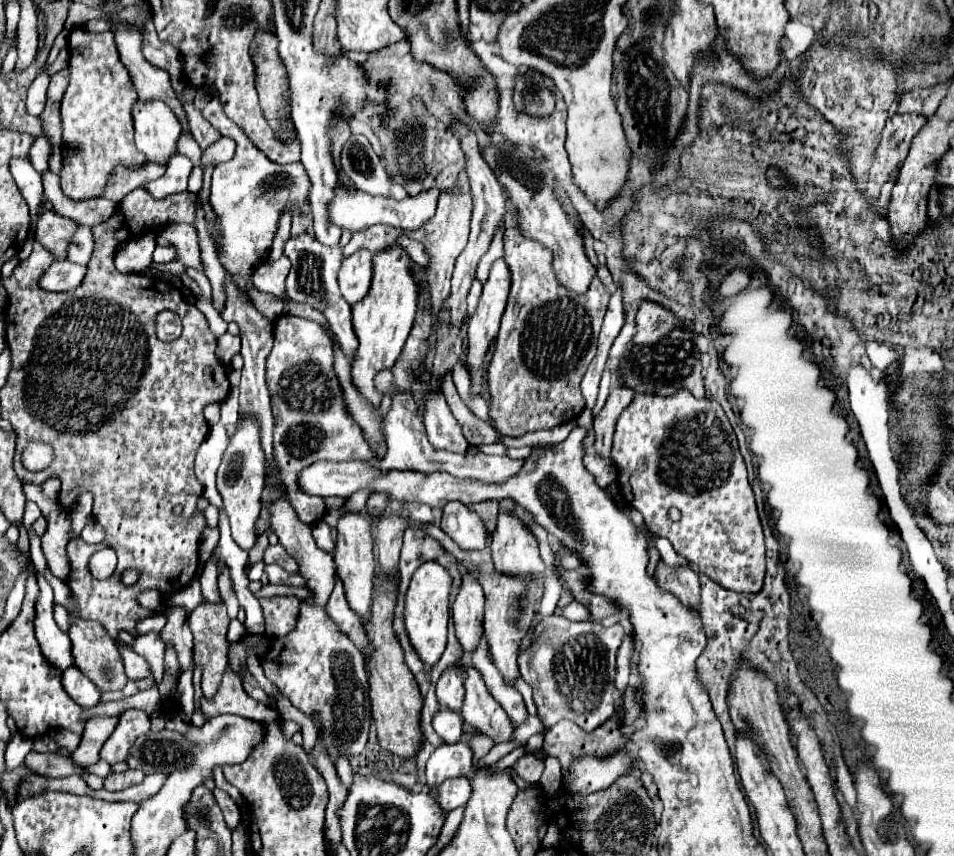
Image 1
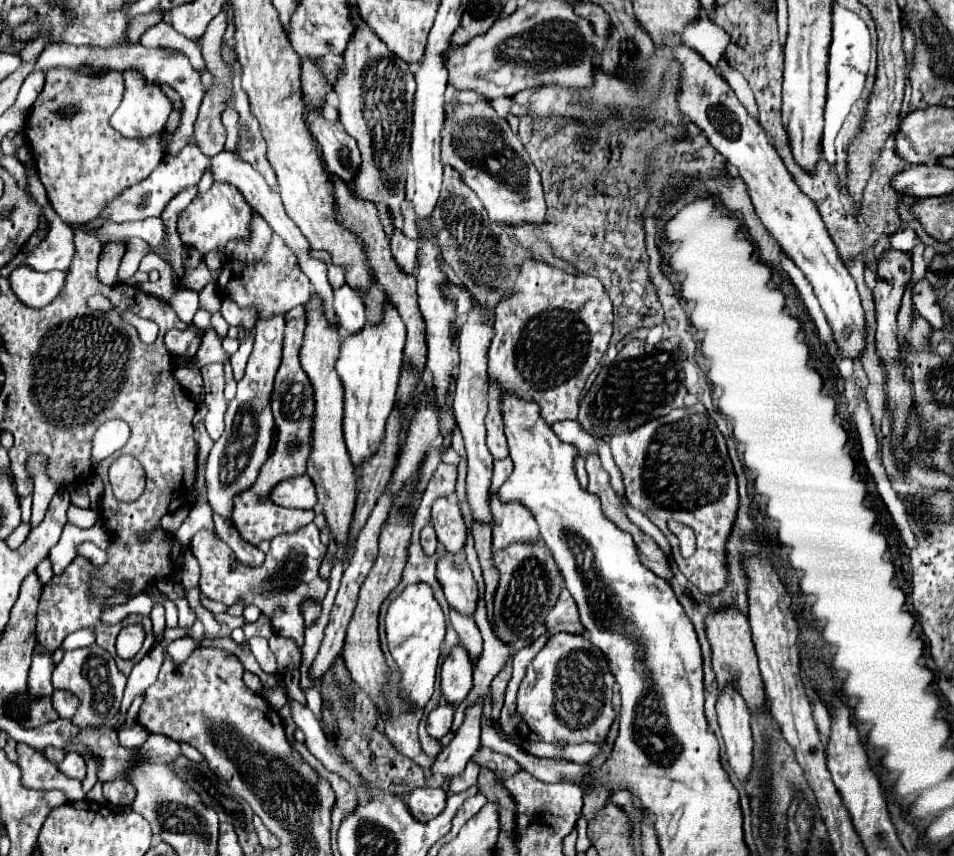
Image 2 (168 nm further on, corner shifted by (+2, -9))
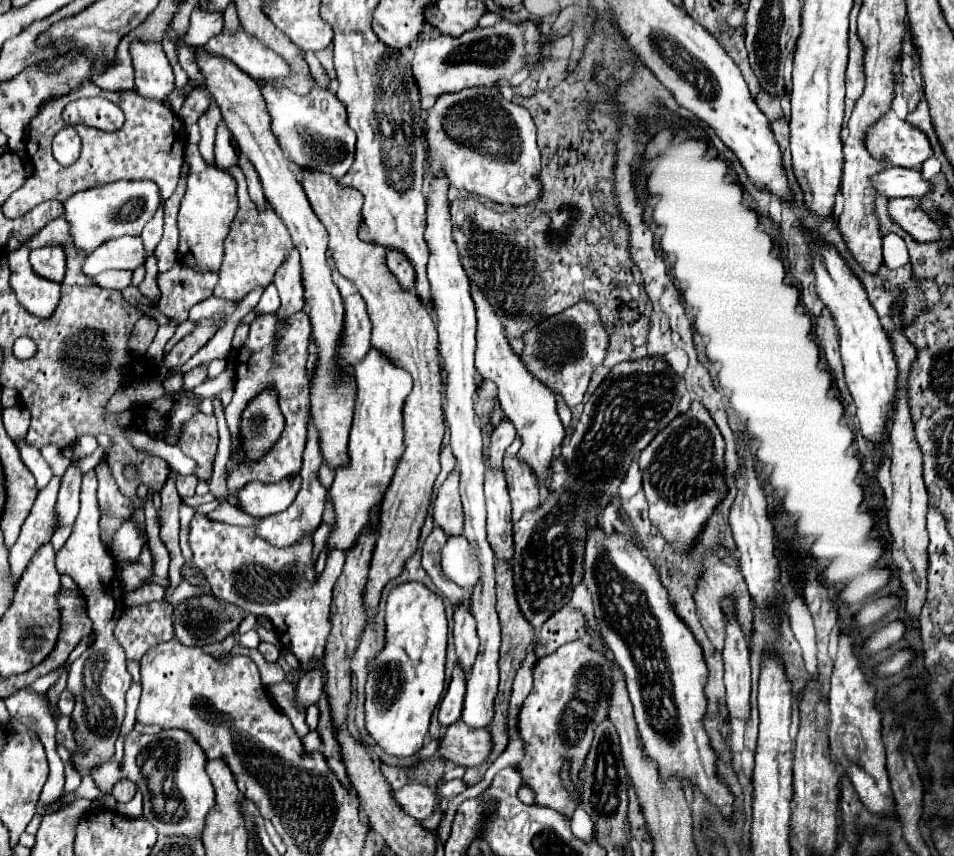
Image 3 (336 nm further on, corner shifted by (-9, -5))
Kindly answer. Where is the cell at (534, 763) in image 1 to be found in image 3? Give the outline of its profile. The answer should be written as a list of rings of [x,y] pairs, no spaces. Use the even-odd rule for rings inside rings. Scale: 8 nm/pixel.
[[[463,721],[449,725],[439,739],[439,757],[463,767],[481,765],[493,749],[493,741],[487,729],[467,729]]]

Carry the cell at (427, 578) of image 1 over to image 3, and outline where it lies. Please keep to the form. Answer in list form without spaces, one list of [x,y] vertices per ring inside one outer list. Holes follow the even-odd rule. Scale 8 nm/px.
[[[401,583],[387,595],[385,645],[369,661],[365,683],[365,729],[385,753],[407,759],[425,741],[429,719],[445,683],[447,617],[439,595],[423,583]]]

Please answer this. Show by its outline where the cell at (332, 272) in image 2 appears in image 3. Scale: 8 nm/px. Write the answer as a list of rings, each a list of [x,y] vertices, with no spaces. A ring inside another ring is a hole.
[[[337,271],[333,273],[333,281],[335,281],[335,285],[337,285],[337,289],[339,289],[341,297],[347,297],[347,295],[351,295],[351,293],[355,293],[355,291],[357,291],[357,289],[355,289],[355,285],[351,285],[351,281],[347,281],[345,277],[341,277]]]

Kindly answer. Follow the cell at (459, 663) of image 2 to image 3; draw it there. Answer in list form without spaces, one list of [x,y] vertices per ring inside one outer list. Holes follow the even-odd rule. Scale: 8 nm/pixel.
[[[461,603],[455,607],[453,637],[455,637],[455,649],[457,649],[459,665],[465,671],[469,671],[475,657],[477,657],[477,651],[479,651],[479,637],[477,637],[477,629],[475,629],[475,619],[471,617],[467,603]]]

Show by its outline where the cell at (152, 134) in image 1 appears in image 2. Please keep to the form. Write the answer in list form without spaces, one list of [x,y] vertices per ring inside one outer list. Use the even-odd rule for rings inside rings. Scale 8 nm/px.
[[[136,69],[124,71],[124,81],[126,81],[126,93],[122,105],[112,115],[110,125],[128,139],[148,139],[150,135],[160,135],[172,113],[172,103],[168,103],[168,97],[156,85],[146,83],[144,75]]]

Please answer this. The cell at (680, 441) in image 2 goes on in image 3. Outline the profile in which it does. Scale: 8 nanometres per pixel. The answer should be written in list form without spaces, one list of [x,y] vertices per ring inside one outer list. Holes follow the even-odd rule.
[[[691,403],[689,411],[685,415],[675,417],[651,443],[647,449],[643,449],[637,457],[641,473],[643,473],[643,489],[649,501],[649,519],[653,525],[667,537],[667,541],[679,549],[689,551],[693,547],[693,539],[701,533],[703,523],[713,513],[717,503],[725,495],[725,481],[723,481],[723,437],[711,419],[711,415],[705,411],[701,403]]]

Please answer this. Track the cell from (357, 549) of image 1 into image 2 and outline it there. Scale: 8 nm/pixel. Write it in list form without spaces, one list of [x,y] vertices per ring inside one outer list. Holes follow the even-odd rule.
[[[312,297],[310,303],[306,303],[308,327],[306,327],[306,337],[300,351],[300,363],[314,385],[314,397],[316,397],[316,417],[314,417],[312,455],[308,461],[308,475],[316,485],[318,501],[322,505],[322,511],[330,527],[330,537],[340,547],[344,547],[344,541],[348,541],[348,525],[352,525],[352,511],[356,507],[356,469],[352,465],[352,459],[348,457],[348,449],[344,443],[342,383],[334,369],[334,363],[338,359],[340,335],[328,325],[328,321],[324,321],[326,317],[320,305],[322,303],[316,297]]]

